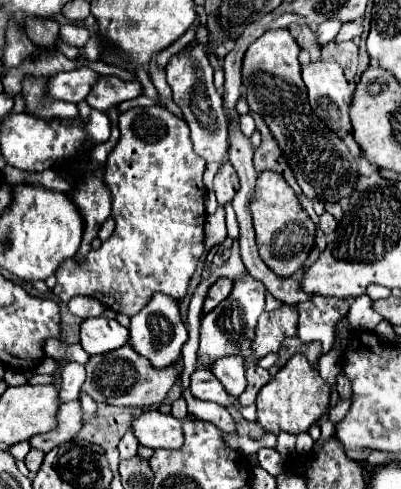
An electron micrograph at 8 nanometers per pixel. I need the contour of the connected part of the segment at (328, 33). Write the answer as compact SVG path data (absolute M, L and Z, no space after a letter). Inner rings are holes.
M324 21L324 23L318 27L318 31L316 31L318 43L324 45L324 43L328 43L328 41L334 41L336 33L340 31L340 27L342 27L340 21Z

